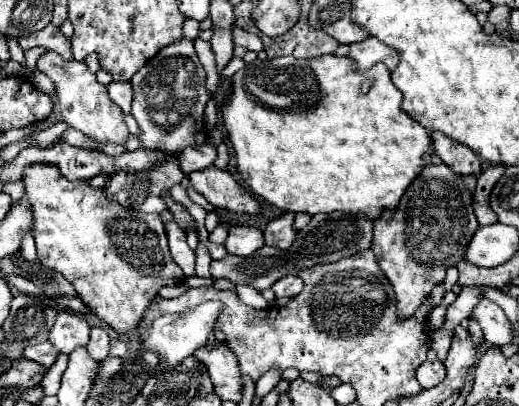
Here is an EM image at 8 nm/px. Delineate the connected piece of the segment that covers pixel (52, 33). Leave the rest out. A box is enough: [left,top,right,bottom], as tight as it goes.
[17,25,73,59]

